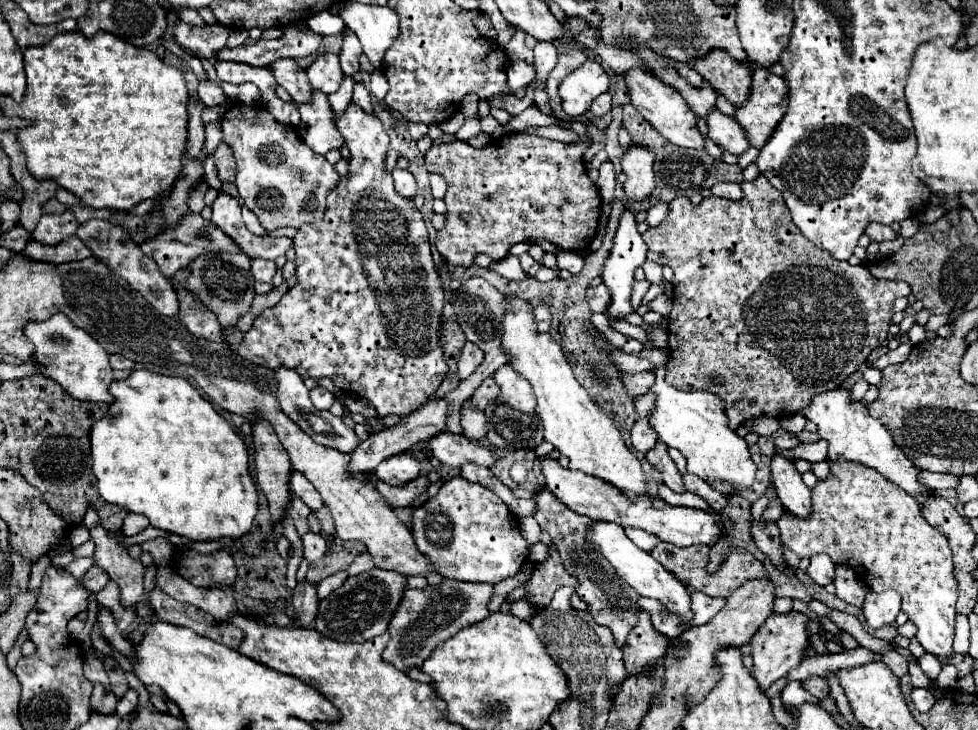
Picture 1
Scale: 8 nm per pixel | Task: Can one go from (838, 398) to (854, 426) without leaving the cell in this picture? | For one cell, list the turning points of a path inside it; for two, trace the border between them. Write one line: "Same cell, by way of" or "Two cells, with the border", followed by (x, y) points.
Same cell, by way of (847, 411)

